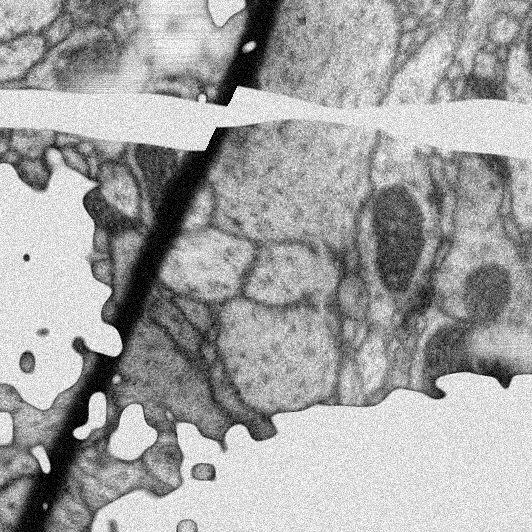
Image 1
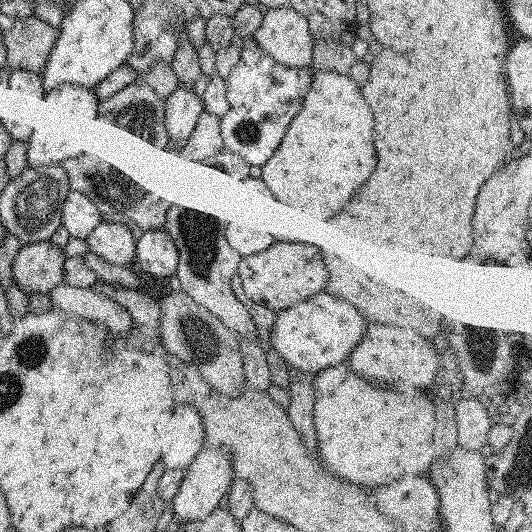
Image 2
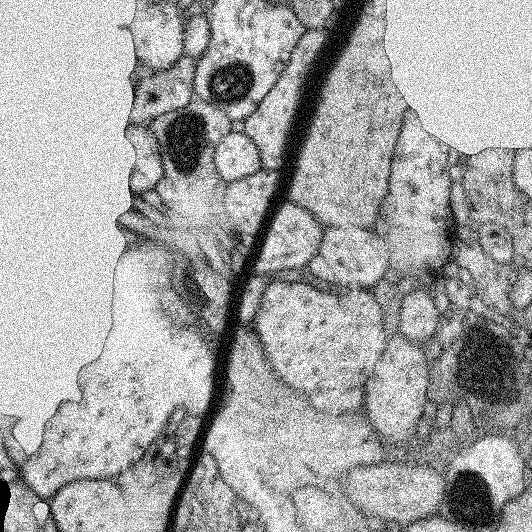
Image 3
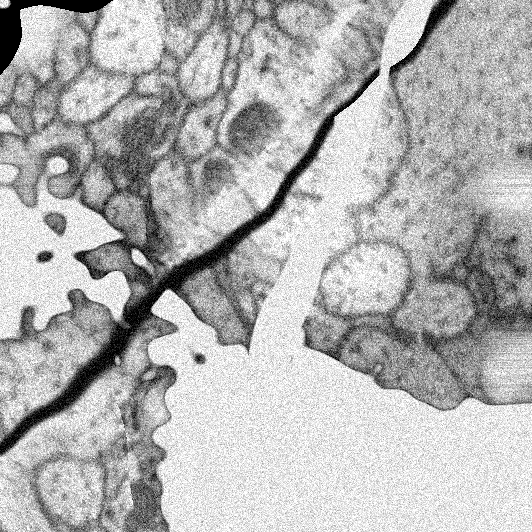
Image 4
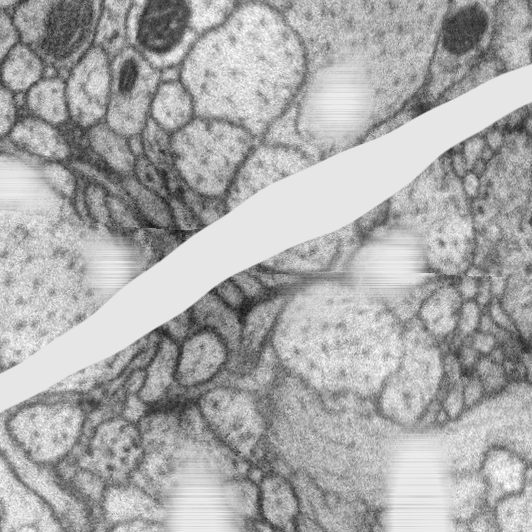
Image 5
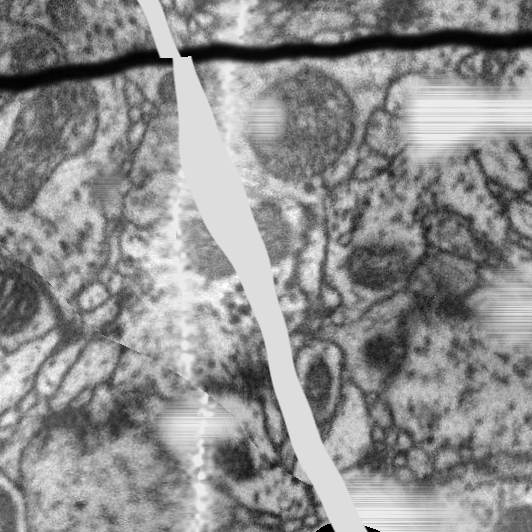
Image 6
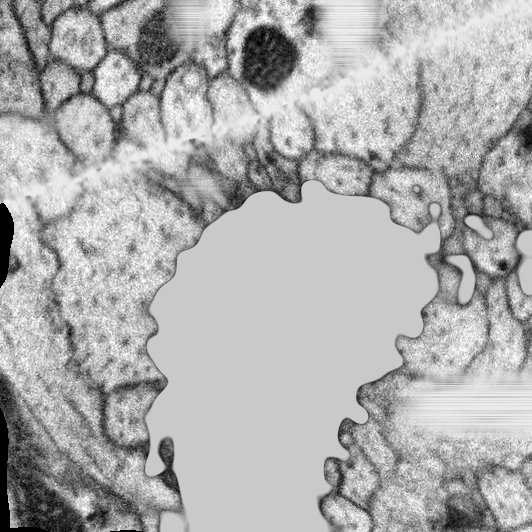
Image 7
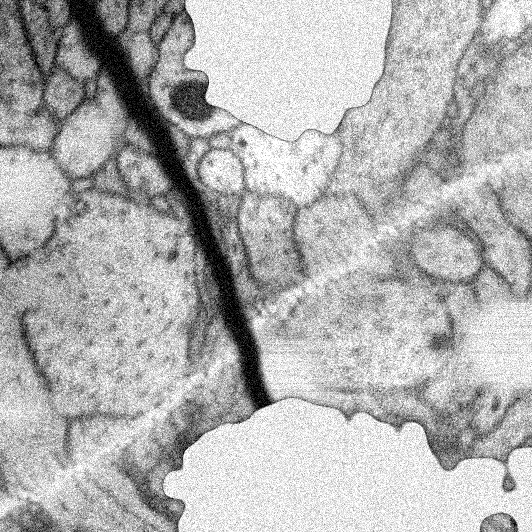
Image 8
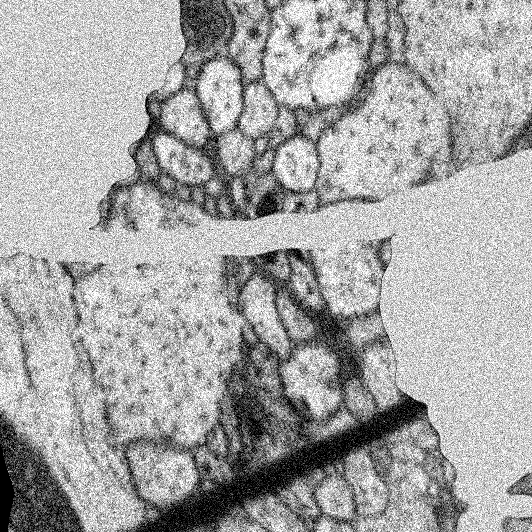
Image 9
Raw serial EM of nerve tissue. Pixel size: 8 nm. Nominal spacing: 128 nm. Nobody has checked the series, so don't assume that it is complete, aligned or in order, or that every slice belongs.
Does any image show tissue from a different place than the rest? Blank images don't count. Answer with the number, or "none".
6

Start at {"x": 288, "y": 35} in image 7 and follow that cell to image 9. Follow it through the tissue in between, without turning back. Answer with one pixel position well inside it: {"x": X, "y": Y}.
{"x": 311, "y": 59}

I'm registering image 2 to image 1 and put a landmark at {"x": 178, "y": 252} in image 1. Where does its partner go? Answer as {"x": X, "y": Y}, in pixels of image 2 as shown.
{"x": 284, "y": 324}

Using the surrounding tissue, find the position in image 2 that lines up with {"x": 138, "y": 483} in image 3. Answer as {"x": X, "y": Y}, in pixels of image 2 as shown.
{"x": 134, "y": 525}

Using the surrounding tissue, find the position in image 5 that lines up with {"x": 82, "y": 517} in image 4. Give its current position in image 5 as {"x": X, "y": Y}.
{"x": 47, "y": 462}

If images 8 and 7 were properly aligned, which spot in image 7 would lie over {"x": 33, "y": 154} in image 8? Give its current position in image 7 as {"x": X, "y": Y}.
{"x": 45, "y": 123}

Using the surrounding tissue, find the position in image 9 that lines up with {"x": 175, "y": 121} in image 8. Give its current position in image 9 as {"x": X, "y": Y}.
{"x": 272, "y": 101}

